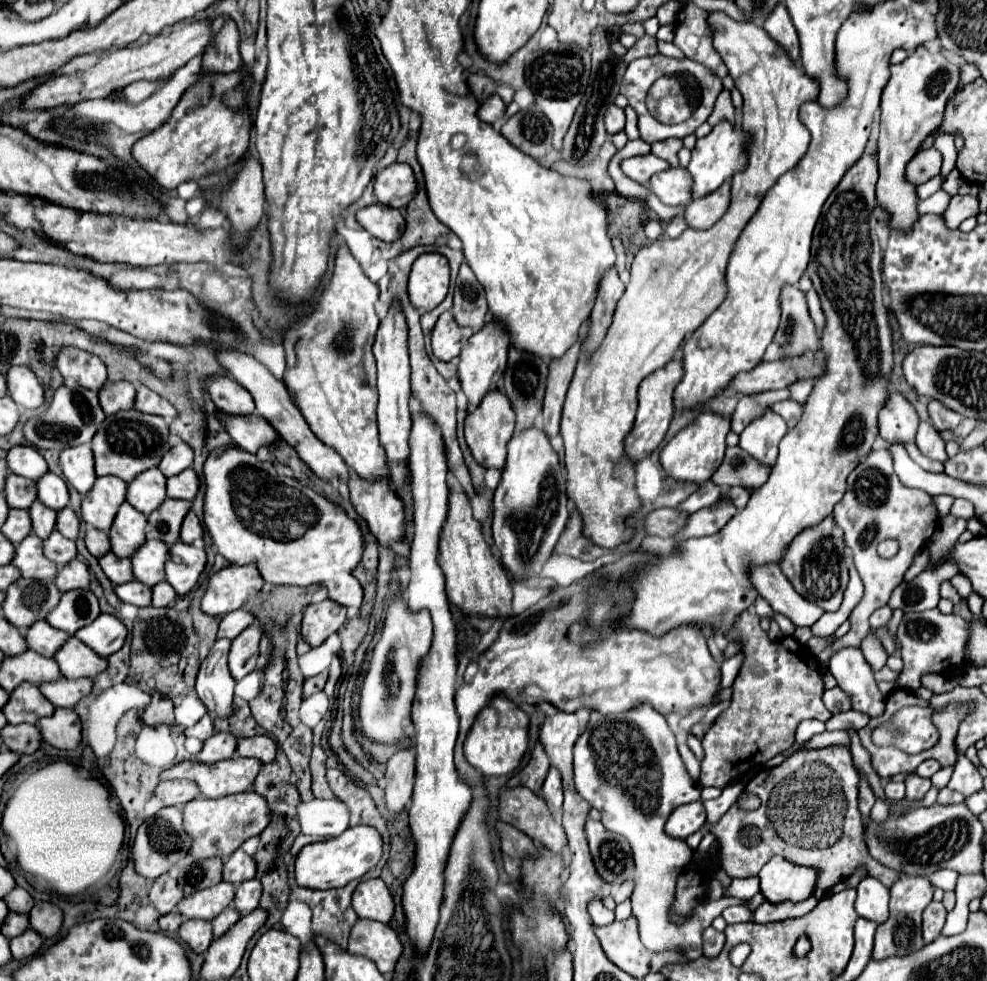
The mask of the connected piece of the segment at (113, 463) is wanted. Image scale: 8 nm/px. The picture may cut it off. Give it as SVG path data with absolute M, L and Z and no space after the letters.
M136 409L128 411L118 411L116 415L106 417L102 423L100 431L92 439L92 449L94 449L94 459L96 459L96 475L116 475L130 483L138 473L158 467L166 451L170 449L168 445L168 425L162 417L156 415L146 415Z

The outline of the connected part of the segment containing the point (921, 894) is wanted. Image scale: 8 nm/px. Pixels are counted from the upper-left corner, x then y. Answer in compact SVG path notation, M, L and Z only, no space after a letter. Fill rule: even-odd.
M900 873L900 879L890 889L890 917L886 923L878 925L874 937L872 959L880 961L882 957L904 957L906 953L914 953L924 947L922 941L922 911L932 901L932 885L926 877L912 877Z

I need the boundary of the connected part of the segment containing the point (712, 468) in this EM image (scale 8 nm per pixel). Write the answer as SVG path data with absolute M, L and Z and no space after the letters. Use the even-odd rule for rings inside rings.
M702 413L698 419L682 429L662 451L660 451L660 465L666 473L668 479L676 483L696 483L702 485L710 481L710 477L716 473L718 465L724 459L724 449L726 449L726 435L730 431L730 423L714 413Z

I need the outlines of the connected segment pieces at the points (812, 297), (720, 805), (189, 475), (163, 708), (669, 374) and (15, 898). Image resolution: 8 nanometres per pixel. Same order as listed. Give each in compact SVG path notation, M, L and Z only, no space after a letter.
M810 289L810 291L806 293L806 297L808 297L810 317L812 317L812 321L814 321L816 329L818 329L818 335L820 335L820 333L822 333L822 329L824 329L824 325L826 325L826 317L824 317L822 307L820 307L820 297L818 297L818 293L816 293L814 289Z
M730 783L726 787L726 791L722 791L722 795L718 799L704 801L704 807L706 807L706 813L708 813L708 821L716 823L718 817L722 817L730 809L730 805L738 799L738 795L740 795L740 783Z
M186 469L180 475L168 477L168 497L172 499L188 499L192 501L198 495L200 479L194 469Z
M154 693L152 695L152 703L146 707L146 711L142 713L142 721L150 727L156 727L156 725L176 725L176 719L174 719L174 703L160 695L160 693Z
M672 361L668 363L664 369L658 369L654 371L650 377L646 377L642 383L640 383L640 389L638 389L638 413L636 413L636 425L632 429L632 433L626 437L626 453L634 459L634 461L642 461L648 453L652 453L660 441L664 439L666 431L668 431L668 425L672 421L672 415L674 415L674 405L672 405L672 393L676 389L676 385L680 383L682 379L682 373L684 373L684 365L682 361Z
M16 887L4 901L8 903L10 911L14 913L30 913L30 909L34 907L34 899L22 887Z

